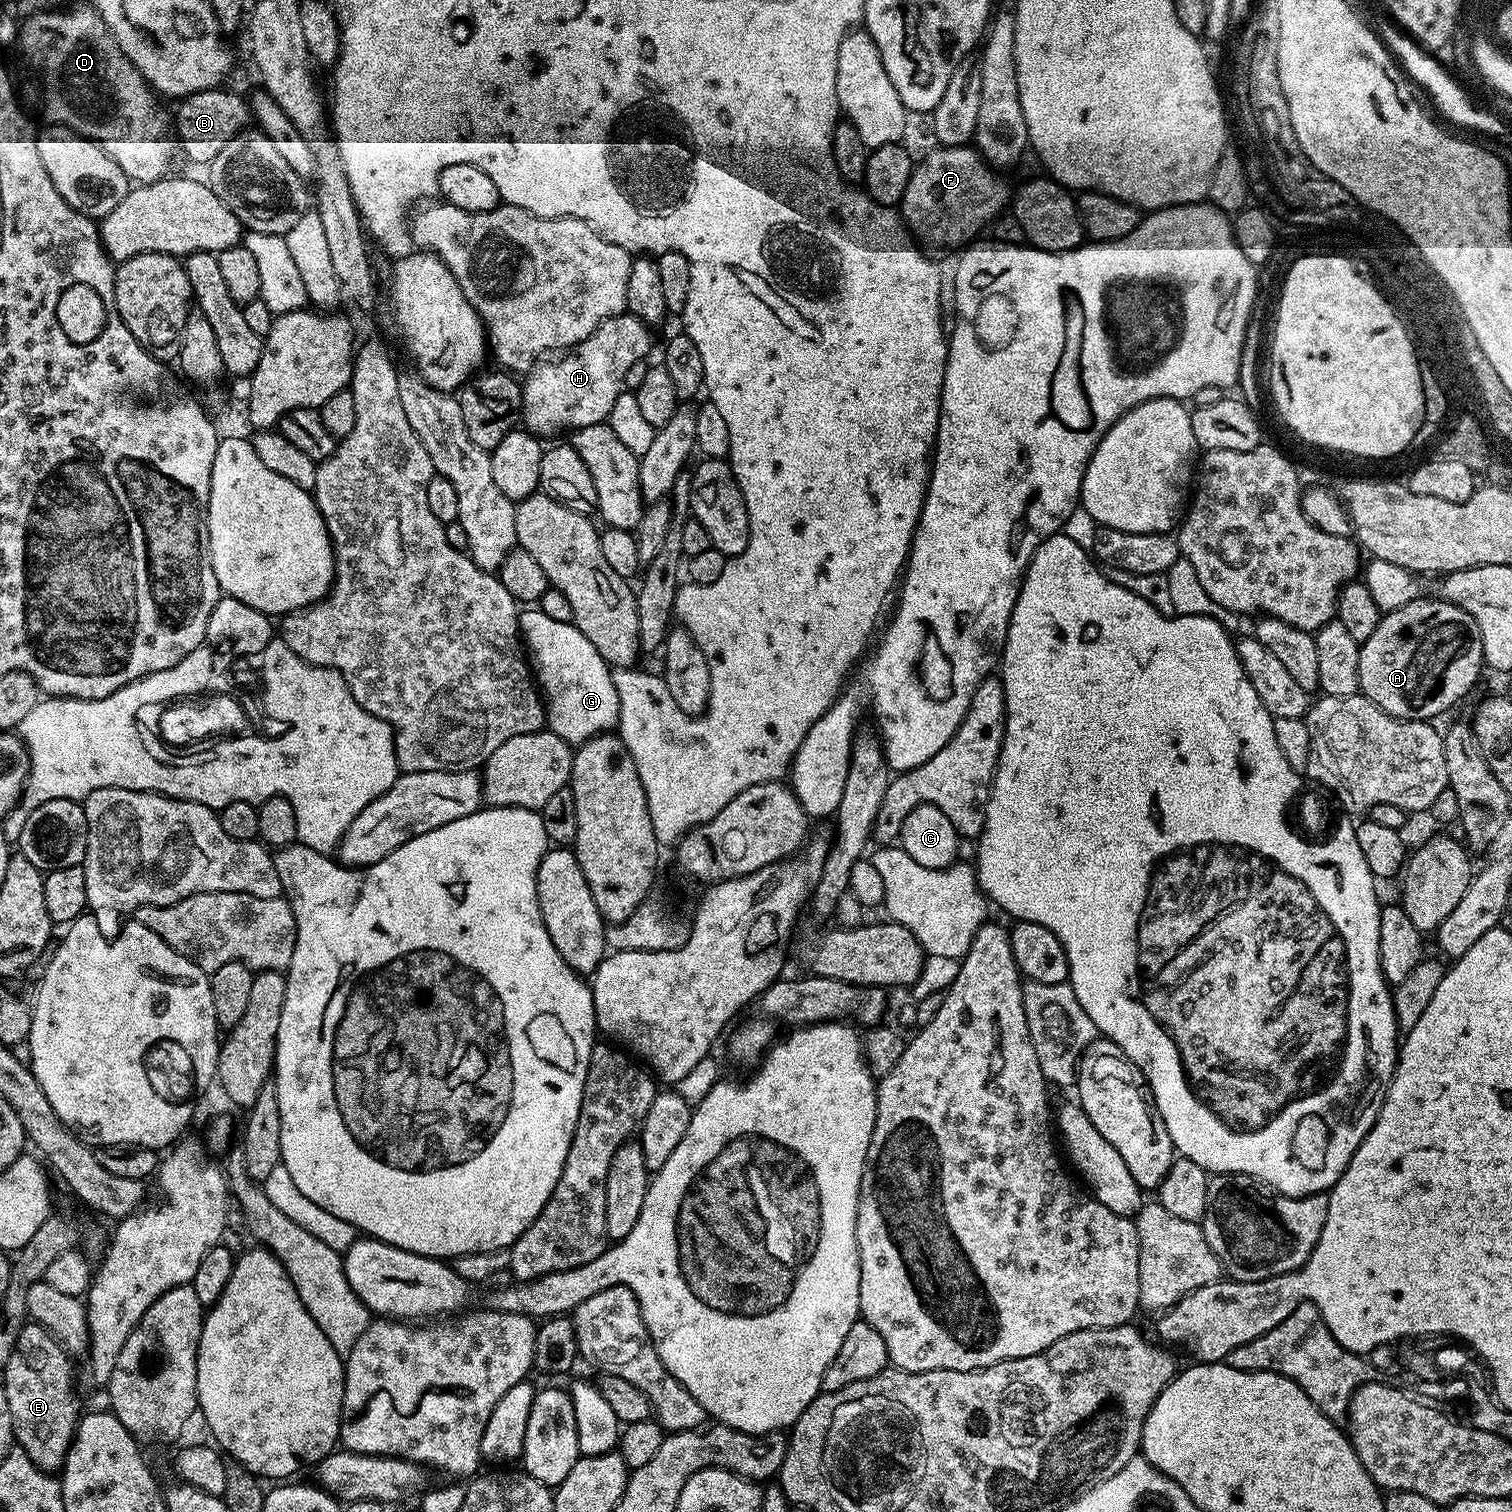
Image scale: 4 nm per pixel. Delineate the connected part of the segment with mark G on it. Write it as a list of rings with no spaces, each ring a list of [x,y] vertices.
[[[532,606],[519,613],[520,635],[523,647],[530,657],[531,667],[534,669],[534,680],[542,693],[542,699],[546,705],[546,728],[559,738],[562,738],[571,746],[579,746],[590,738],[599,736],[601,732],[607,732],[617,727],[620,719],[618,691],[611,682],[612,668],[590,646],[590,638],[576,629],[576,625],[566,622],[554,622],[554,618],[542,614],[539,607]]]

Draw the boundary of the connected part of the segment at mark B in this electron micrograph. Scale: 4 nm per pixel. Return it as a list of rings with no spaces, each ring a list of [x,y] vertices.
[[[212,88],[210,91],[198,91],[181,99],[178,112],[178,130],[183,152],[194,162],[206,164],[220,156],[225,142],[232,140],[243,131],[252,120],[251,107],[244,99],[227,88]]]

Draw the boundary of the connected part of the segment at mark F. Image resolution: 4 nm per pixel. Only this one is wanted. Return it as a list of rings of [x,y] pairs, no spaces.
[[[936,146],[933,149],[921,160],[919,157],[918,163],[913,167],[906,194],[898,208],[903,223],[913,237],[921,236],[932,248],[959,249],[976,238],[971,236],[978,235],[983,230],[984,223],[988,224],[993,218],[999,217],[1009,207],[1010,188],[1008,192],[1007,186],[996,177],[999,175],[992,165],[975,147]]]

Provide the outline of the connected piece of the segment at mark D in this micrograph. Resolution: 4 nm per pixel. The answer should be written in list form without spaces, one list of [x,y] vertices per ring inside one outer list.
[[[84,2],[77,8],[70,9],[69,12],[60,11],[37,12],[36,15],[27,17],[18,28],[18,48],[21,48],[28,55],[29,62],[36,67],[36,72],[40,75],[41,82],[44,83],[44,116],[52,123],[49,125],[77,132],[80,136],[85,136],[86,139],[101,144],[106,150],[106,154],[110,154],[110,158],[114,158],[114,162],[118,162],[118,166],[122,166],[122,170],[128,176],[129,181],[135,182],[137,185],[153,184],[155,180],[165,179],[169,175],[168,167],[172,164],[172,144],[174,148],[174,140],[164,136],[168,132],[168,116],[160,109],[159,102],[161,103],[161,101],[158,99],[157,93],[153,91],[142,73],[126,58],[126,54],[112,36],[112,31],[108,29],[106,22],[102,22],[102,18],[97,14],[91,3]]]

